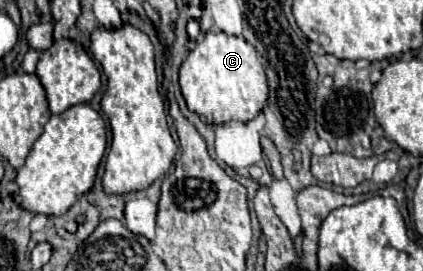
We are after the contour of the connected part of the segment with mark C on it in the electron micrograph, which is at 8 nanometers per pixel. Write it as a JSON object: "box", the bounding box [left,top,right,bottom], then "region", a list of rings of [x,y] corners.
{"box":[178,32,268,124],"region":[[[224,32],[204,34],[202,42],[196,44],[182,62],[178,80],[188,108],[214,124],[228,120],[248,122],[264,108],[268,98],[266,74],[256,50],[242,36],[230,36]]]}

